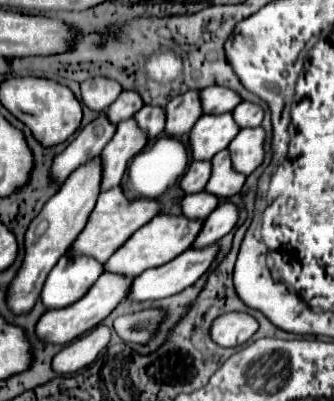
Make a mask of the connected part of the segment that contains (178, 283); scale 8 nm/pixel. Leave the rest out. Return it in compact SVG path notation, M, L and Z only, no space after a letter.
M211 244L207 248L199 248L199 250L189 248L183 254L179 254L177 258L173 258L171 262L167 262L165 266L157 266L157 268L145 270L141 276L137 276L131 282L131 292L125 296L125 300L131 300L131 302L161 300L161 298L167 298L167 296L173 296L173 294L185 290L187 286L191 286L193 282L197 282L209 270L215 254L217 254L217 244Z

